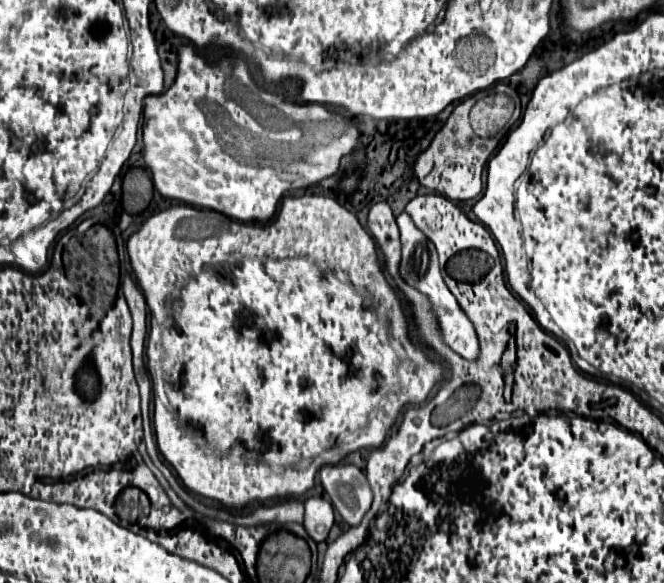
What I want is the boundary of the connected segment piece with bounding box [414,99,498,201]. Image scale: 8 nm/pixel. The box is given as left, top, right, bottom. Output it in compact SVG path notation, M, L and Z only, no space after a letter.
M466 99L452 111L446 125L436 133L430 147L418 157L418 161L414 165L414 173L424 187L438 191L452 201L466 201L466 199L476 197L482 191L482 169L484 169L488 157L498 147L496 137L482 139L472 131L470 119L468 119L472 105L474 105L474 101Z

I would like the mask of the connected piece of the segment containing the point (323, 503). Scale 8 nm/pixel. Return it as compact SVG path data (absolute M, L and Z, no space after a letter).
M310 497L306 503L306 515L304 515L304 527L308 531L308 535L314 541L324 541L334 525L334 509L332 503L328 503L326 499L320 497Z

